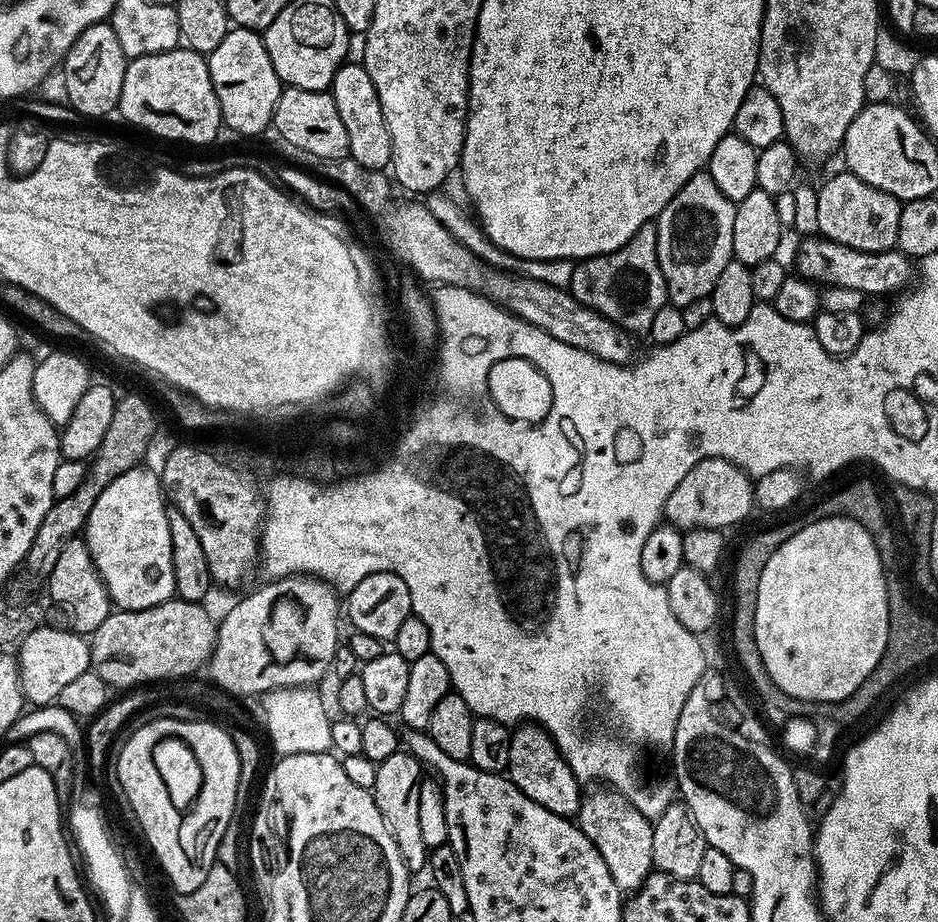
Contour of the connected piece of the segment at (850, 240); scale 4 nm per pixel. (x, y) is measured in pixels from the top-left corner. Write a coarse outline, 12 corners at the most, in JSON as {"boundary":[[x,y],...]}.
{"boundary":[[841,170],[816,196],[819,235],[863,252],[898,242],[902,202]]}

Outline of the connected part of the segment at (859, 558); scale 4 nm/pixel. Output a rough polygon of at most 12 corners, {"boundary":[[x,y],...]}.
{"boundary":[[810,522],[767,564],[756,633],[795,700],[839,704],[887,648],[876,536]]}

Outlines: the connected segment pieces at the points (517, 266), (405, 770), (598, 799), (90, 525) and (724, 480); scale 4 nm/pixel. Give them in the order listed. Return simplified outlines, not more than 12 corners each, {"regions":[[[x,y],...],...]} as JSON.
{"regions":[[[444,190],[424,204],[447,232],[489,267],[568,288],[570,259],[524,259],[490,241]],[[401,750],[377,764],[370,791],[409,873],[430,850],[418,819],[420,760]],[[597,787],[578,804],[621,893],[653,872],[653,821],[623,792]],[[126,470],[82,539],[117,609],[176,596],[162,476]],[[706,458],[674,486],[663,519],[680,530],[754,512],[754,480]]]}

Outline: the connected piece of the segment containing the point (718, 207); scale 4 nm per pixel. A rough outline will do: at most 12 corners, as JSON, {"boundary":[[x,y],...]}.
{"boundary":[[701,170],[654,223],[668,300],[711,296],[736,204]]}

